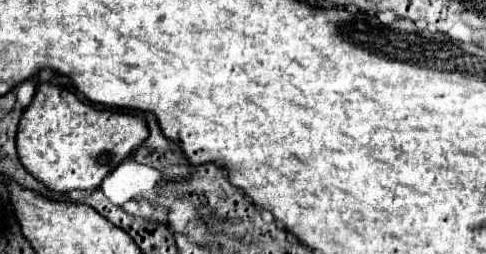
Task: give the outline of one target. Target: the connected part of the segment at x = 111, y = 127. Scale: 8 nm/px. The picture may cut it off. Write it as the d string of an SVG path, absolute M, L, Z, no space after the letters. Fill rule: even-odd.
M41 83L31 105L23 111L17 131L19 161L37 181L57 193L73 189L97 189L101 181L127 159L145 139L149 129L143 117L83 105L77 95L53 83Z

